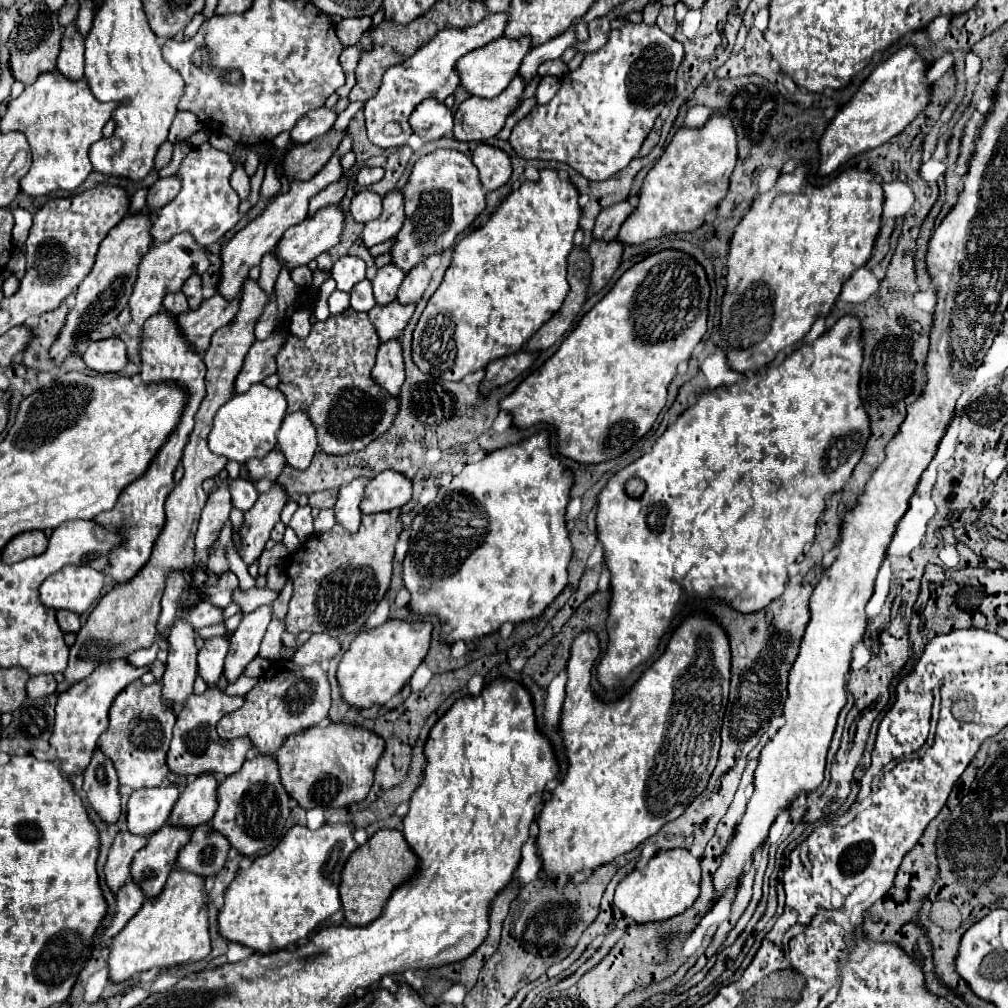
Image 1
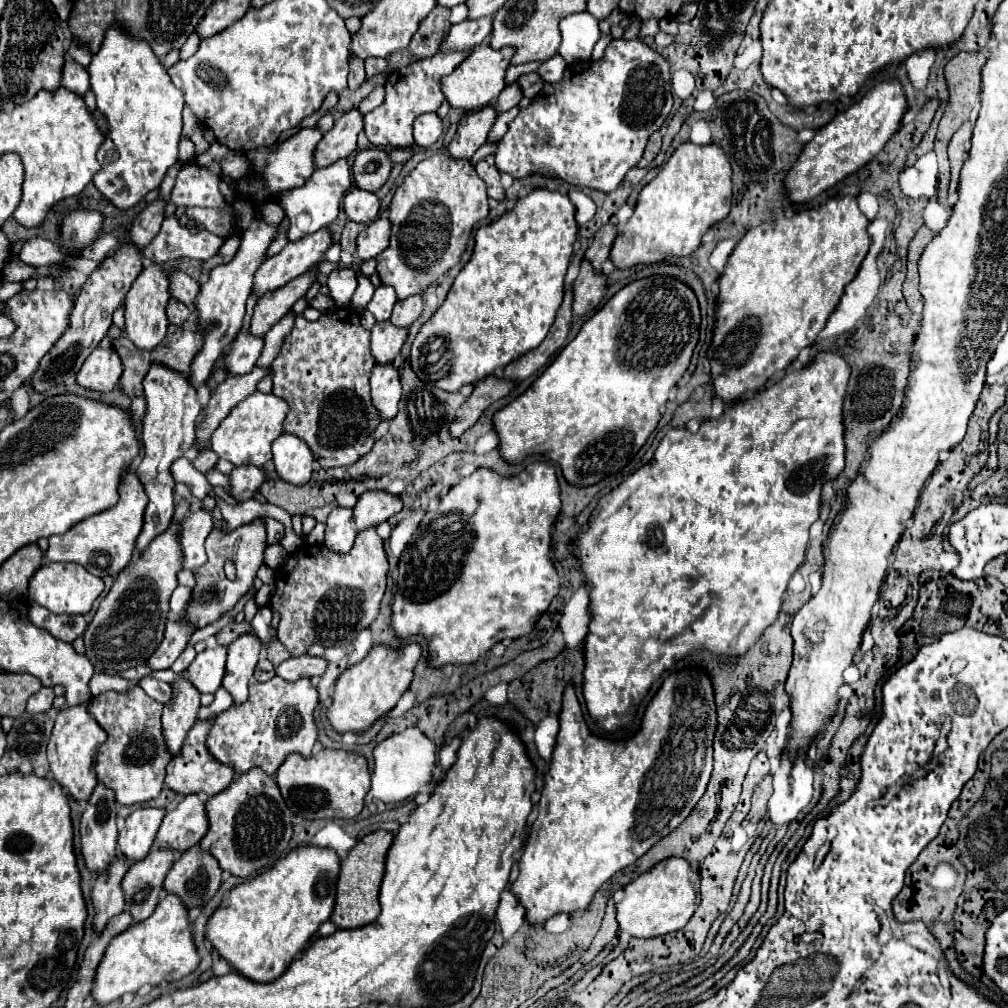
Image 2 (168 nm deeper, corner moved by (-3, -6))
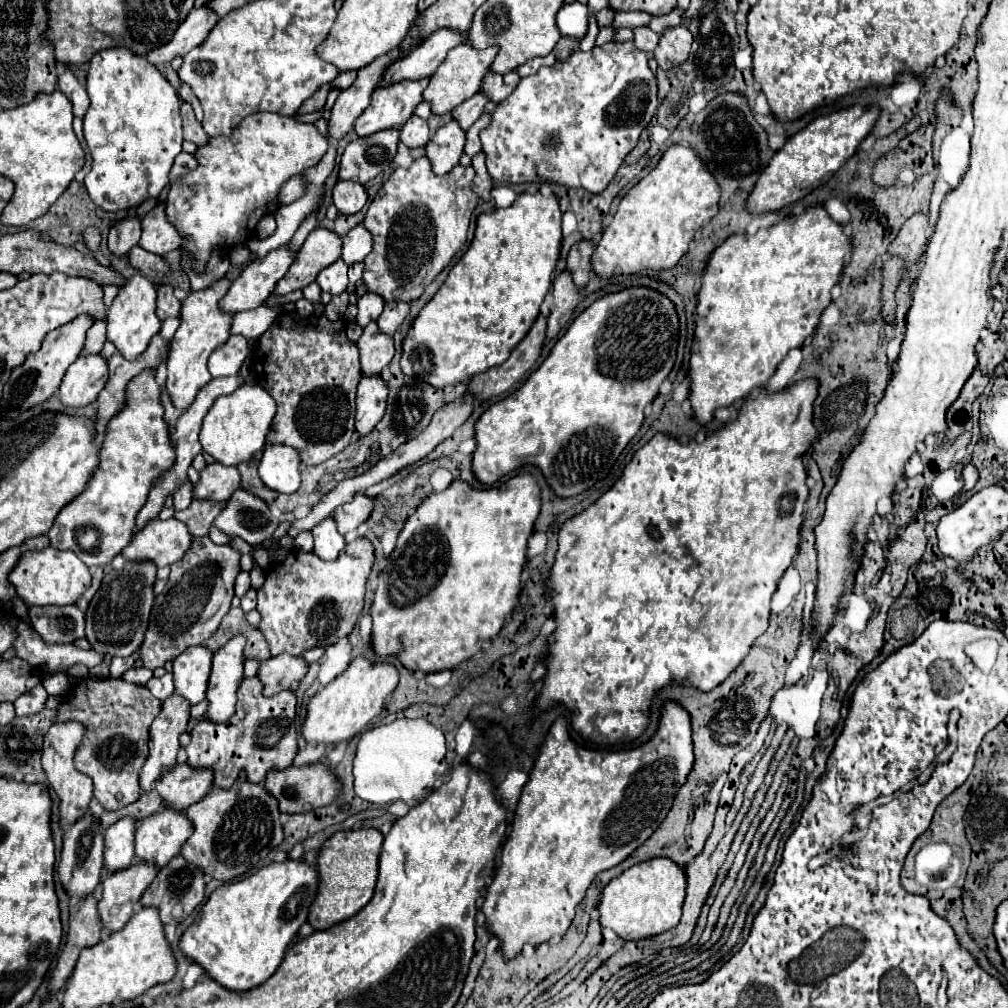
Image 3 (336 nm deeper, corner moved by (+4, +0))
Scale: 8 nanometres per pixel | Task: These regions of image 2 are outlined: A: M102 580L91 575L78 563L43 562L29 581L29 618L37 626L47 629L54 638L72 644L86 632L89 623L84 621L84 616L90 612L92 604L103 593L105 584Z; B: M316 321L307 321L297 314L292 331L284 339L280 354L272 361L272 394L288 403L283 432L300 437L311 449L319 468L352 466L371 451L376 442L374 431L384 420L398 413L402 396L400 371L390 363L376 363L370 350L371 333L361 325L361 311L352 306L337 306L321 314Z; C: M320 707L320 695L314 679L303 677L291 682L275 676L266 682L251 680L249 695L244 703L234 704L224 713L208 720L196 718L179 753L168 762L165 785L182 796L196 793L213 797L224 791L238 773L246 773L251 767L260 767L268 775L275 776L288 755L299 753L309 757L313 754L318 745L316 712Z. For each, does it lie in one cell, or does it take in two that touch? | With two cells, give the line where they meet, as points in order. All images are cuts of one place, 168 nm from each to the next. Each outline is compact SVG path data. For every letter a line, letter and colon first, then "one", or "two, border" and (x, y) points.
A: two, border (30, 602), (34, 601), (53, 613), (81, 614), (83, 616)
B: two, border (376, 363), (371, 368), (368, 385), (371, 402), (385, 419)
C: two, border (216, 716), (205, 742), (209, 752), (215, 758), (221, 762), (229, 763), (237, 773)

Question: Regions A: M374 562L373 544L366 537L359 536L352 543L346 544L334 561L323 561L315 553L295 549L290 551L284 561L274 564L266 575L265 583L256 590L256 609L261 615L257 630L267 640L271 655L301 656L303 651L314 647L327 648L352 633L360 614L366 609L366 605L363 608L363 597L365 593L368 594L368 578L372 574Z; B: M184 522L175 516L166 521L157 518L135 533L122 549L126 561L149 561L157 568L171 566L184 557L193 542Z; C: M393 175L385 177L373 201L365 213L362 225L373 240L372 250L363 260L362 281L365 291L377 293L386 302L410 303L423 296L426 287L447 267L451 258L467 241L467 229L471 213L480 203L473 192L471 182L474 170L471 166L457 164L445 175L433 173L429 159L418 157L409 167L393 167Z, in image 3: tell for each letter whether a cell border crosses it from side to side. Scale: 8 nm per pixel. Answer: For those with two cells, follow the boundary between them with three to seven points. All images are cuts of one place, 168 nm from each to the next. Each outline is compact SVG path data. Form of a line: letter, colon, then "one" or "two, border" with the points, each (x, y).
A: one
B: one
C: one

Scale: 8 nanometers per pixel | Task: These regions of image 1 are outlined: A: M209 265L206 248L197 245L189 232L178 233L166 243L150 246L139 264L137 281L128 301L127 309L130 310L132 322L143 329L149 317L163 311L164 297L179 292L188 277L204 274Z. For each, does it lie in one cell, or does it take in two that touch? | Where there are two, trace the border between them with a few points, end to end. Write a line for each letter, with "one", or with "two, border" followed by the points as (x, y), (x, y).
A: one

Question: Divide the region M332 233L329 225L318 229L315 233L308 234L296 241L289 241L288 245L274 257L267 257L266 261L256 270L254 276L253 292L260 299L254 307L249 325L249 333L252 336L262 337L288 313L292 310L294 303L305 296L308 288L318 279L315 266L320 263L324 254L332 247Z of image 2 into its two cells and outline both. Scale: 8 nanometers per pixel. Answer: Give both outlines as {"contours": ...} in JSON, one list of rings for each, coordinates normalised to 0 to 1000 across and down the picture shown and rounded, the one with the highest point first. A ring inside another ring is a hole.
{"contours":[[[[322,223],[313,231],[306,232],[294,239],[286,238],[286,243],[278,251],[272,253],[272,255],[265,255],[264,259],[254,268],[251,290],[256,294],[260,294],[264,290],[273,289],[273,287],[290,280],[298,273],[305,272],[307,268],[313,266],[313,262],[320,258],[323,249],[329,245],[329,238],[326,223]]],[[[313,266],[307,268],[305,272],[298,273],[290,280],[273,287],[273,289],[264,290],[257,294],[256,301],[252,305],[247,322],[247,330],[250,333],[260,334],[286,311],[290,308],[292,301],[303,294],[306,286],[315,277]]]]}

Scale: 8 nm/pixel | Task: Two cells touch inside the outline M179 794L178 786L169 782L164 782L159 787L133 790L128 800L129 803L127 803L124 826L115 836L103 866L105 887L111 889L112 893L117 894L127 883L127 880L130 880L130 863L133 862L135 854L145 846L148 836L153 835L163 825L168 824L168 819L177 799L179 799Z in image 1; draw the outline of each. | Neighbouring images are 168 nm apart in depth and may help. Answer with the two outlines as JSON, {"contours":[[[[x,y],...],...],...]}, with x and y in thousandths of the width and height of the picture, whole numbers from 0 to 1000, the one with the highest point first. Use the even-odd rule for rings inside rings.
{"contours":[[[[168,776],[158,781],[132,784],[126,797],[125,824],[142,830],[158,824],[167,817],[178,788],[177,780]]],[[[123,819],[117,825],[102,859],[104,880],[110,882],[113,887],[116,887],[126,873],[129,873],[129,856],[147,832],[147,830],[128,826]]]]}

